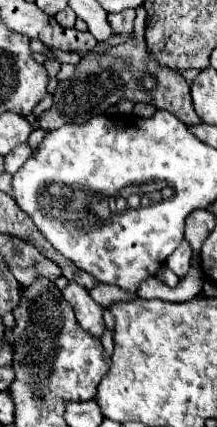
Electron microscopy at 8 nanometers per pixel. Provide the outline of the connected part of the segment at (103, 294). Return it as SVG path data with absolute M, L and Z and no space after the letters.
M96 285L88 293L102 307L108 307L114 301L126 301L126 299L134 299L136 297L136 295L130 295L130 293L122 291L120 287L114 287L114 285Z

